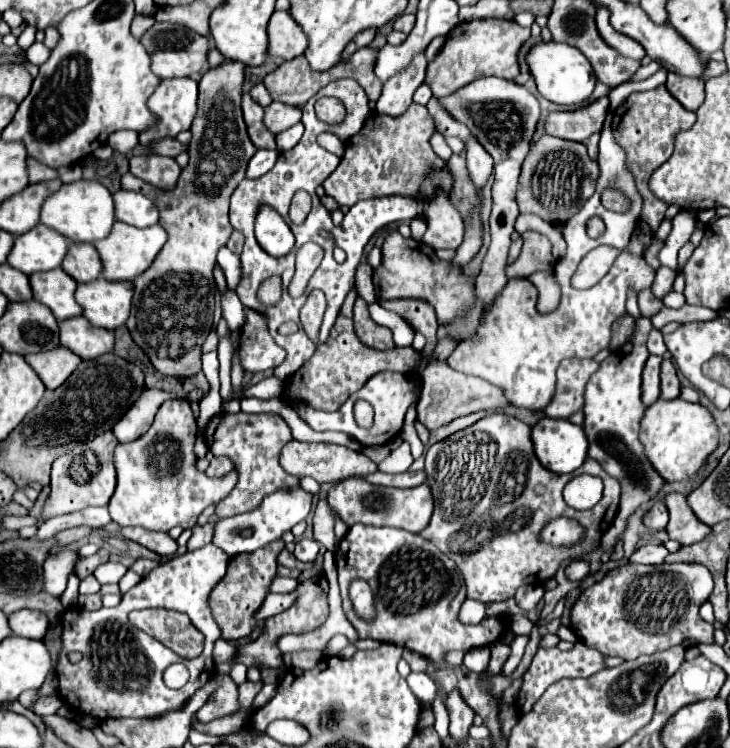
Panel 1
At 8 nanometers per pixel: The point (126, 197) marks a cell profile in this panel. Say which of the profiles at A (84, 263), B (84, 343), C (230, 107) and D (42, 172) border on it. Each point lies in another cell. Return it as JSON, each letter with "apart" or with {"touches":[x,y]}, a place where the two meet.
{"A":"apart","B":"apart","C":{"touches":[147,197]},"D":"apart"}

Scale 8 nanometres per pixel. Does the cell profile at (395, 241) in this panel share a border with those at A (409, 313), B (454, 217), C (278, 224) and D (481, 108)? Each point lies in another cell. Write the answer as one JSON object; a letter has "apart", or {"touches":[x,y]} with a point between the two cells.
{"A":{"touches":[415,298]},"B":{"touches":[428,245]},"C":"apart","D":{"touches":[474,286]}}

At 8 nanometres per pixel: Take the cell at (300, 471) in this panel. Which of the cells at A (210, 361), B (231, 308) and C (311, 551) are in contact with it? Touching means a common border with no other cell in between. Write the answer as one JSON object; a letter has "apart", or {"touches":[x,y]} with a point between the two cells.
{"A":"apart","B":"apart","C":"apart"}

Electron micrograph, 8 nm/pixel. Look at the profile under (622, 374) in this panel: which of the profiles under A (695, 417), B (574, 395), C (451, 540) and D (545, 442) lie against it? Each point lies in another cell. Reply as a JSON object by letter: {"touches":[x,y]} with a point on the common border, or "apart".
{"A":{"touches":[643,448]},"B":{"touches":[586,385]},"C":{"touches":[620,492]},"D":{"touches":[587,440]}}

